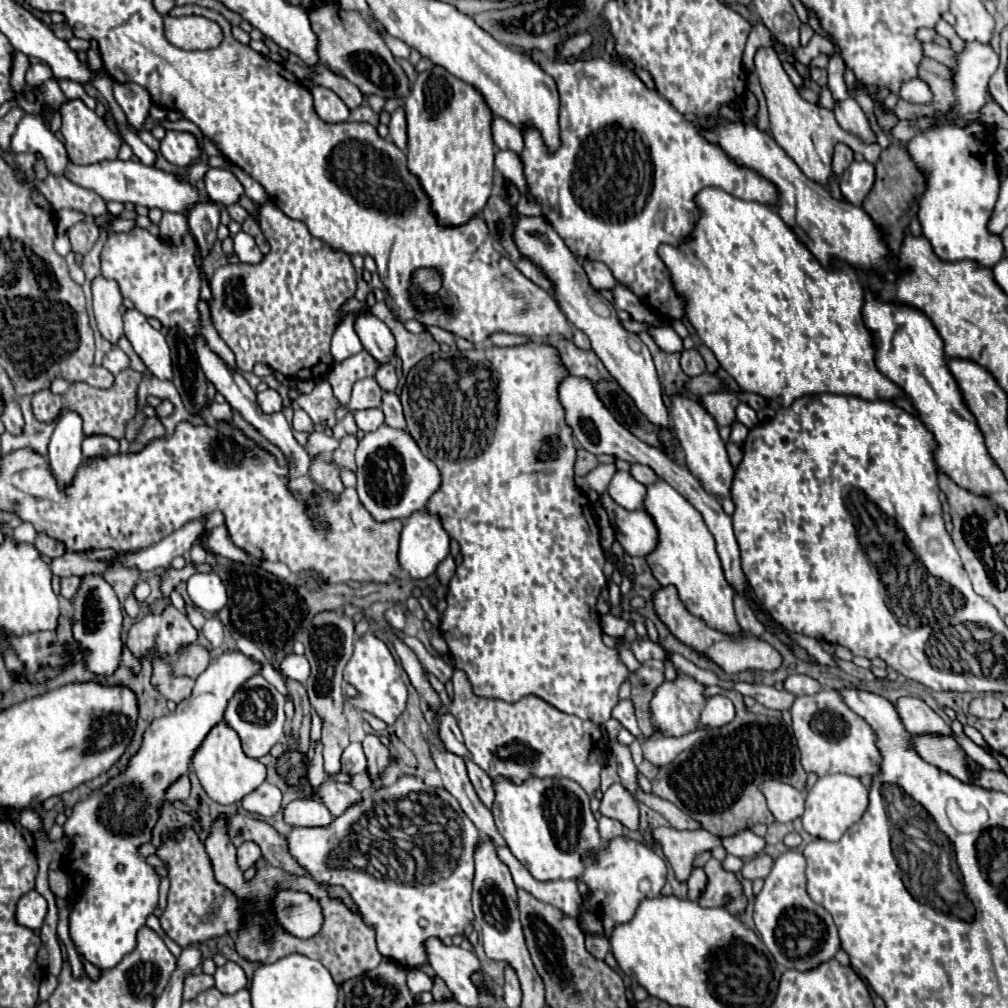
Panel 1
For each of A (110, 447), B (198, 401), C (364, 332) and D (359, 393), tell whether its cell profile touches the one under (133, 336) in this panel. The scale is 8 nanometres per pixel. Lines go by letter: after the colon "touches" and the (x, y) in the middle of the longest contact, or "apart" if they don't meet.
A: apart
B: touches (170, 356)
C: apart
D: apart

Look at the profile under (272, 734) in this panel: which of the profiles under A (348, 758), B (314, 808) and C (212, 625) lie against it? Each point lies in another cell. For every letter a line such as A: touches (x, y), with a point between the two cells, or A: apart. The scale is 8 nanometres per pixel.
A: apart
B: apart
C: apart

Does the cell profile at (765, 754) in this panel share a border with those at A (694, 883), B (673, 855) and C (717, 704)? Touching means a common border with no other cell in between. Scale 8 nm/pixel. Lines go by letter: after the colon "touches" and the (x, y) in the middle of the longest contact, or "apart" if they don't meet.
A: apart
B: touches (711, 833)
C: touches (728, 722)

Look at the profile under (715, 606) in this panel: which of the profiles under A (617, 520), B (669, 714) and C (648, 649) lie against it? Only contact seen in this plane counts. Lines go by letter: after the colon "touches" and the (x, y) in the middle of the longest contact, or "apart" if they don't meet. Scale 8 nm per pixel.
A: touches (655, 528)
B: apart
C: apart

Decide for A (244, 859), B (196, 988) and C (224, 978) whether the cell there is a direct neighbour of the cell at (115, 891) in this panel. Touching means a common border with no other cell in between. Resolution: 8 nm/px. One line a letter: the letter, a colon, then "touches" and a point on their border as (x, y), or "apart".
A: apart
B: apart
C: apart

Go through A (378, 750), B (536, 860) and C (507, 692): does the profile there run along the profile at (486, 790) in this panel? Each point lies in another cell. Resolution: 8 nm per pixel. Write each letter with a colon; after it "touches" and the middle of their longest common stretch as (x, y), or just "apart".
A: apart
B: touches (494, 794)
C: apart

